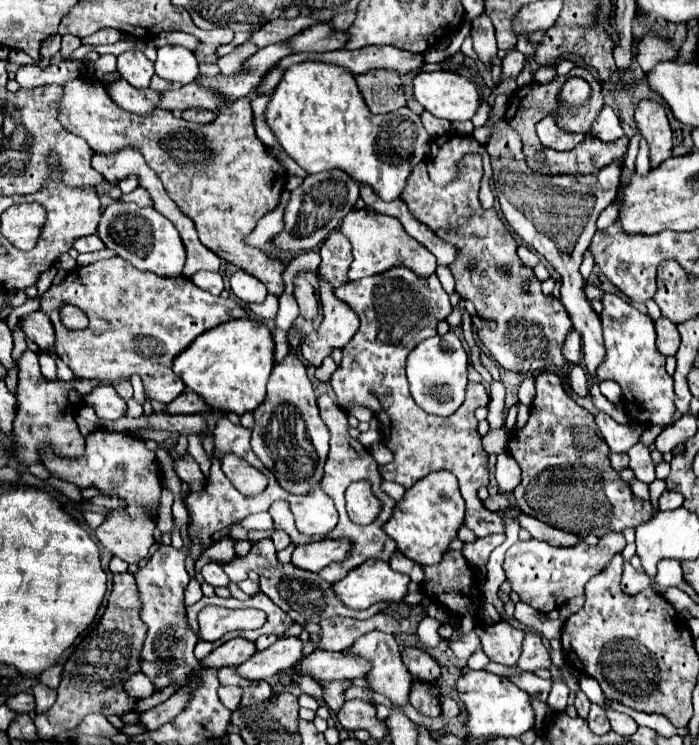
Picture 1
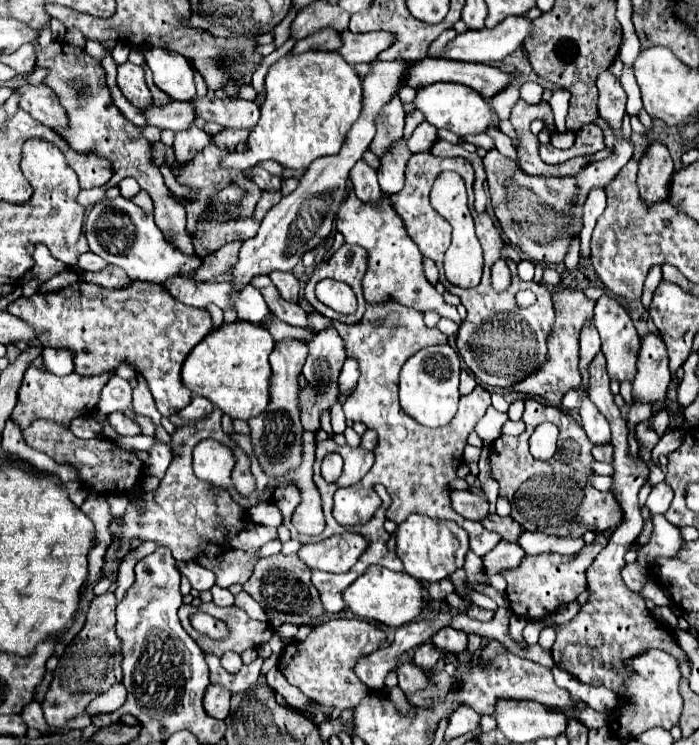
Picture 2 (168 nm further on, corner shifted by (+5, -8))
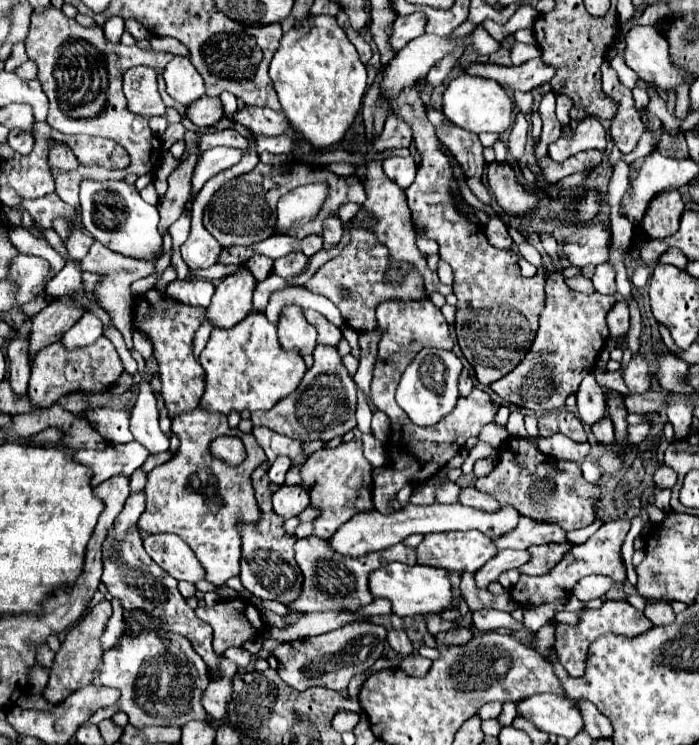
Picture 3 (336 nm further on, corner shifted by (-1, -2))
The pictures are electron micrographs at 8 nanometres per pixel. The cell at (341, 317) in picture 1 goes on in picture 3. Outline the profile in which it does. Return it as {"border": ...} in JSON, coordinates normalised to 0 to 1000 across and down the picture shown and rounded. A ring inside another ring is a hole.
{"border":[[[454,462],[448,472],[451,489],[439,497],[436,507],[425,518],[425,523],[396,540],[385,553],[362,553],[362,572],[379,572],[396,583],[439,593],[439,591],[462,591],[471,593],[482,585],[496,583],[511,572],[508,550],[511,550],[511,518],[499,505],[496,494],[488,489],[488,478],[482,467],[471,467]]]}

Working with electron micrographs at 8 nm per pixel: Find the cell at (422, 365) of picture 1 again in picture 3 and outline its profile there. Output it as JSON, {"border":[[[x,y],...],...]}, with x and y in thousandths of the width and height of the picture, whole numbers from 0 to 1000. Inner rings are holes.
{"border":[[[602,470],[591,486],[579,494],[571,518],[568,518],[568,542],[579,550],[579,556],[588,561],[591,569],[597,572],[619,572],[622,566],[628,566],[628,561],[634,561],[637,556],[642,556],[657,534],[657,523],[654,523],[654,507],[660,499],[662,489],[660,483],[648,475],[648,472],[637,472],[637,470]]]}

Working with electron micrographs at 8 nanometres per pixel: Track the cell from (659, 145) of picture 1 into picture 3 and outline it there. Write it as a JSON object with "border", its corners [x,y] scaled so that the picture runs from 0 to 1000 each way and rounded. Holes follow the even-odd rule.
{"border":[[[960,255],[960,260],[946,260],[937,271],[931,271],[931,282],[926,282],[917,306],[934,322],[954,319],[971,309],[977,282],[977,268],[969,255]]]}

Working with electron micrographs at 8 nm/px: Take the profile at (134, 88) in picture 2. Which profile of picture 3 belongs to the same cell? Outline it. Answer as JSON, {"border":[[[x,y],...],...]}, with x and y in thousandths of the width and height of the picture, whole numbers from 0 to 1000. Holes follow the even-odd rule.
{"border":[[[196,89],[187,91],[176,99],[176,126],[182,132],[182,148],[187,148],[196,156],[236,156],[236,140],[225,123],[225,97],[210,94],[210,89]]]}

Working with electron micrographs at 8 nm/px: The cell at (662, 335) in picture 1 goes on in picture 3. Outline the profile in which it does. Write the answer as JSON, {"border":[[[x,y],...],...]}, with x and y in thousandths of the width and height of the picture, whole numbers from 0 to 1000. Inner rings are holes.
{"border":[[[906,478],[900,489],[888,494],[891,510],[903,526],[926,526],[931,521],[931,494],[917,478]]]}

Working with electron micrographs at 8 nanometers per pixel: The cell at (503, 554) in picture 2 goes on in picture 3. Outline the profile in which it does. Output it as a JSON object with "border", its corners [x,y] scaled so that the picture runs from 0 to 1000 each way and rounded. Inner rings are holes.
{"border":[[[783,730],[783,733],[763,733],[757,736],[760,752],[748,757],[742,765],[751,770],[783,770],[805,746],[820,736],[820,730]]]}

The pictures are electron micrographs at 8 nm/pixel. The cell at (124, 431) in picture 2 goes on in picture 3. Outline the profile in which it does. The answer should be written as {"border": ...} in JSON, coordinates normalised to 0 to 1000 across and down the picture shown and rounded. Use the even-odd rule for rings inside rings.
{"border":[[[210,515],[202,518],[196,542],[187,556],[187,583],[196,593],[202,593],[216,609],[242,604],[242,585],[236,585],[227,574],[225,537],[210,534]]]}

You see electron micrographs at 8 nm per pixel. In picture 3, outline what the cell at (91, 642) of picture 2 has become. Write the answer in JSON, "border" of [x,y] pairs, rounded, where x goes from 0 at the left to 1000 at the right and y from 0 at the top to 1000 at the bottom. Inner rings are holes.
{"border":[[[147,805],[144,811],[139,811],[127,824],[122,824],[122,830],[116,830],[96,848],[93,859],[87,862],[84,875],[79,878],[67,923],[62,926],[62,934],[64,934],[67,942],[84,945],[90,937],[96,937],[110,923],[119,923],[119,921],[127,921],[130,918],[130,910],[136,907],[133,902],[142,894],[142,883],[147,881],[147,872],[142,867],[142,854],[144,854],[144,848],[147,848],[153,832],[156,832],[156,827],[159,827],[159,811],[153,805]]]}

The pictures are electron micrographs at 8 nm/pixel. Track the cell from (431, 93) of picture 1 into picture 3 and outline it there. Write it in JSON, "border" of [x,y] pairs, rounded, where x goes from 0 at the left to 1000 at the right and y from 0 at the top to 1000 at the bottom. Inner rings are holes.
{"border":[[[662,99],[651,107],[645,107],[645,113],[639,115],[637,126],[634,126],[634,145],[631,150],[657,172],[671,174],[677,180],[688,180],[688,177],[722,177],[731,164],[734,164],[734,134],[725,126],[725,121],[720,121],[714,115],[714,110],[700,107],[700,105],[685,105],[685,102],[671,102]]]}

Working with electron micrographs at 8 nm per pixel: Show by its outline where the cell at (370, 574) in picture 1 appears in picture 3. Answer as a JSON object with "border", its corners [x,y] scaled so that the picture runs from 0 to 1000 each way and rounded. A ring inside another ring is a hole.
{"border":[[[574,754],[554,757],[536,765],[528,776],[528,789],[536,803],[554,803],[562,811],[562,824],[594,827],[594,824],[631,824],[648,811],[648,792],[642,781],[642,768],[619,760],[582,760]]]}

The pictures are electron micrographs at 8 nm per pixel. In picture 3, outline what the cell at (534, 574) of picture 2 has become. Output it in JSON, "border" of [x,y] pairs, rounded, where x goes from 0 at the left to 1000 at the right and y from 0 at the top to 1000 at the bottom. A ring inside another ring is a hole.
{"border":[[[894,695],[866,701],[837,730],[820,733],[817,744],[811,744],[811,749],[805,749],[805,754],[800,754],[785,770],[777,770],[777,773],[745,770],[742,781],[731,789],[734,805],[745,813],[771,813],[780,808],[794,808],[805,800],[814,800],[820,787],[843,770],[863,770],[863,773],[877,776],[880,781],[897,779],[897,762],[894,762],[894,754],[888,746],[888,730],[891,730],[897,714],[900,714],[900,698],[894,698]]]}

